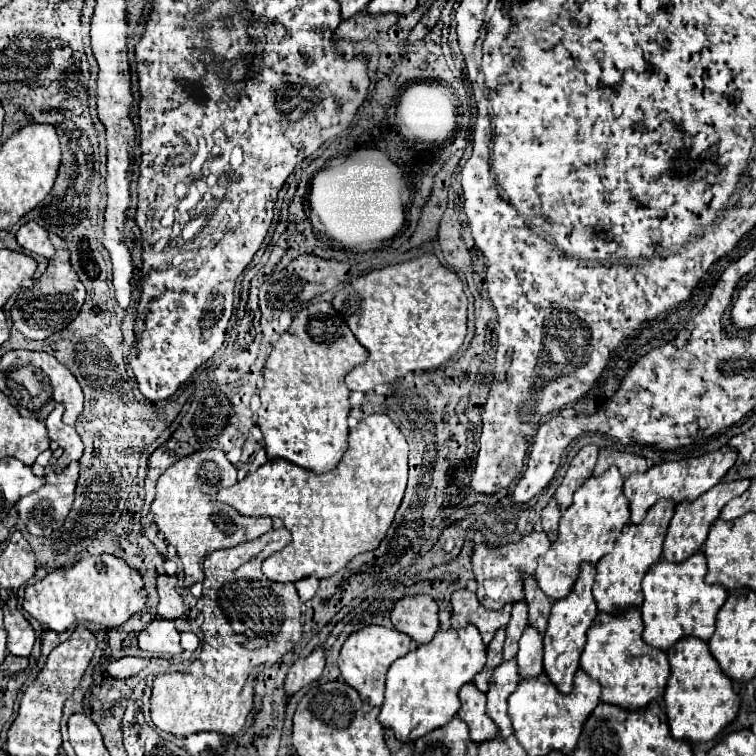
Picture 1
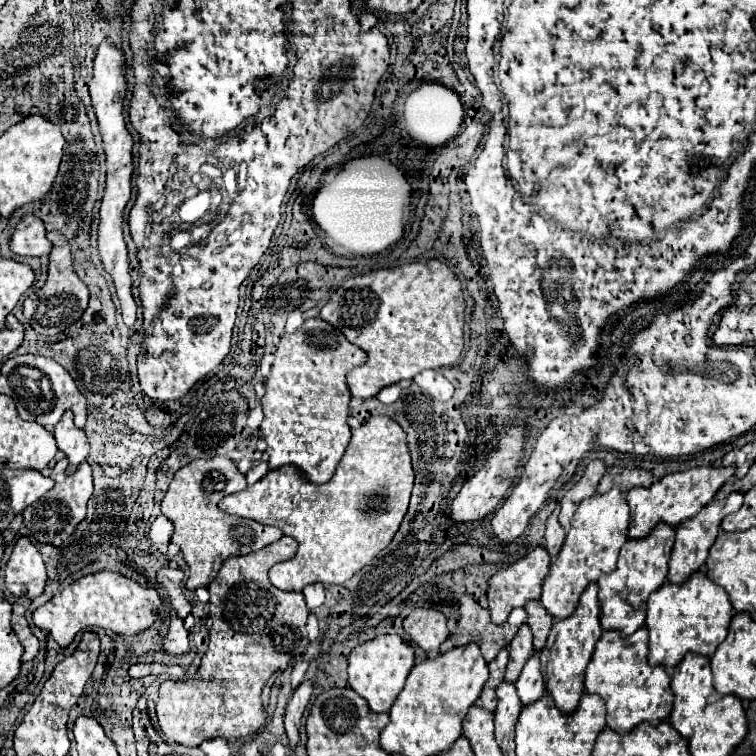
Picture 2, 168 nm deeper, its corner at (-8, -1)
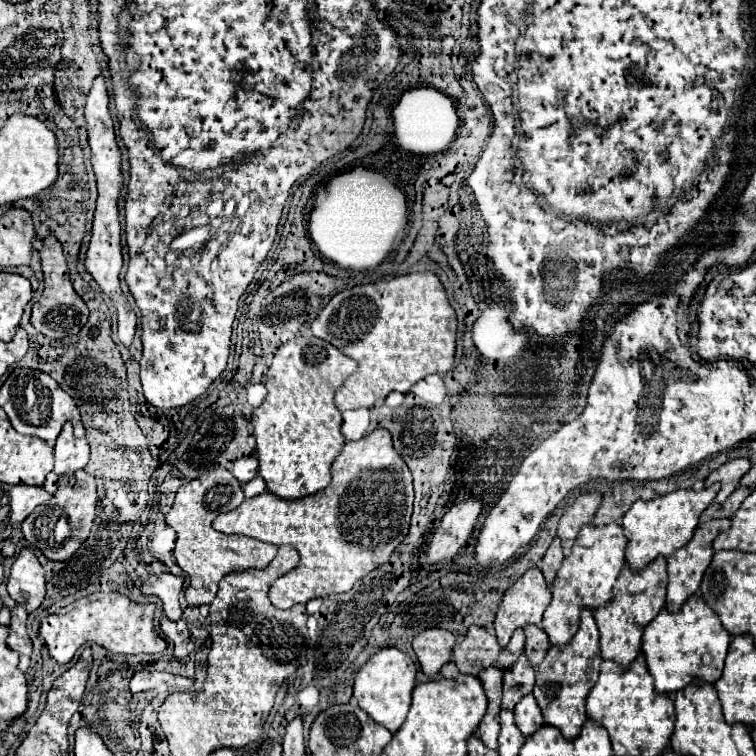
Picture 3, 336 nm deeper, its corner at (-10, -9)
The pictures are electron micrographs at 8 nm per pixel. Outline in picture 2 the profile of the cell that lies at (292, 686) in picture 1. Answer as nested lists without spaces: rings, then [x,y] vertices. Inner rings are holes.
[[[307,680],[303,684],[299,684],[287,704],[287,712],[285,712],[285,730],[289,736],[289,746],[293,748],[299,742],[299,726],[301,726],[301,716],[303,710],[311,698],[313,692],[313,680]]]

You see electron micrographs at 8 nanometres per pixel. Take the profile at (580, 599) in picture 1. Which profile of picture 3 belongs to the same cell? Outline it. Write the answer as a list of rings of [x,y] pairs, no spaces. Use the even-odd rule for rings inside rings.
[[[583,610],[579,632],[575,634],[573,642],[563,646],[563,648],[553,646],[547,652],[545,662],[539,668],[535,668],[537,682],[533,688],[533,696],[541,708],[543,724],[559,728],[565,740],[575,740],[579,736],[585,720],[587,720],[585,700],[587,700],[589,690],[597,682],[601,662],[603,662],[603,658],[599,652],[599,630],[597,630],[597,624],[593,620],[593,612]]]

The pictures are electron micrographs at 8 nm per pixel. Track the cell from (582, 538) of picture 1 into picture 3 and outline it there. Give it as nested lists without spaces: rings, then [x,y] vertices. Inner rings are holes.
[[[607,524],[603,528],[587,526],[581,530],[579,538],[571,548],[571,554],[563,560],[563,566],[557,572],[557,578],[551,586],[553,600],[545,610],[541,622],[541,628],[545,630],[553,646],[565,646],[573,640],[579,628],[581,610],[597,610],[599,606],[611,600],[613,584],[625,564],[625,546],[627,538],[619,524]]]

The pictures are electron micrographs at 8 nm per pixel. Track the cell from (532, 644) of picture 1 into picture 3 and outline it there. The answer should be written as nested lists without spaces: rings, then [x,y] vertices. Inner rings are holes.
[[[531,694],[525,696],[515,706],[513,712],[515,712],[515,724],[521,730],[523,738],[533,736],[539,730],[539,726],[543,726],[543,718],[541,718],[541,712],[539,712],[539,706],[535,704],[535,698]]]

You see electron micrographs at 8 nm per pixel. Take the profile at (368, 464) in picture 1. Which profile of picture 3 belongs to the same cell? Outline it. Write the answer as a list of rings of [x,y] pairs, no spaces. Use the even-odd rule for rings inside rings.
[[[383,428],[373,430],[369,436],[345,442],[343,450],[333,462],[331,468],[331,482],[327,488],[323,488],[317,494],[311,494],[307,498],[297,500],[279,500],[277,496],[271,496],[269,492],[263,492],[259,496],[253,496],[249,500],[243,500],[239,508],[221,514],[213,520],[213,528],[223,534],[235,534],[235,536],[249,536],[267,544],[291,544],[301,560],[299,566],[285,576],[281,576],[271,588],[269,588],[269,600],[277,608],[291,608],[295,604],[307,604],[313,598],[323,598],[327,594],[343,594],[353,588],[357,580],[361,580],[371,570],[383,566],[391,552],[403,542],[403,538],[409,532],[409,520],[413,510],[413,484],[411,484],[411,472],[403,458],[395,452],[391,434]]]

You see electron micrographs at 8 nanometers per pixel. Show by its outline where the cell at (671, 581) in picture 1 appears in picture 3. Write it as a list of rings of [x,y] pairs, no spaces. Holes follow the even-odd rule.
[[[691,596],[677,614],[659,612],[643,630],[643,654],[647,670],[655,680],[655,690],[675,694],[689,684],[715,684],[723,672],[723,660],[731,644],[731,634],[721,626],[719,616],[707,610],[701,596]]]

